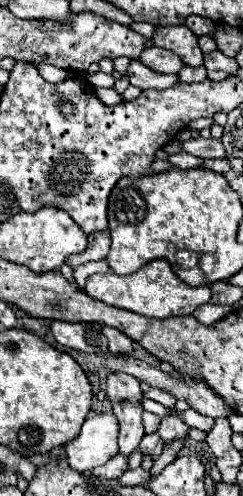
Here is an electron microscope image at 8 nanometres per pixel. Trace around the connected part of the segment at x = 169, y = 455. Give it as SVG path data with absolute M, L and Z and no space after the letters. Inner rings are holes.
M165 448L165 450L163 450L163 454L153 462L151 478L155 478L155 476L157 476L157 472L161 472L169 462L173 462L173 460L177 458L177 452L179 452L179 448Z

